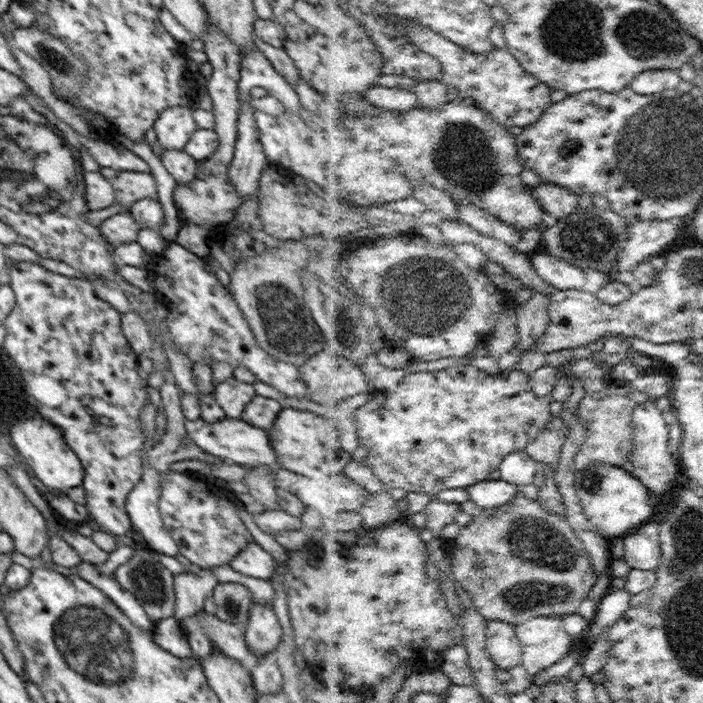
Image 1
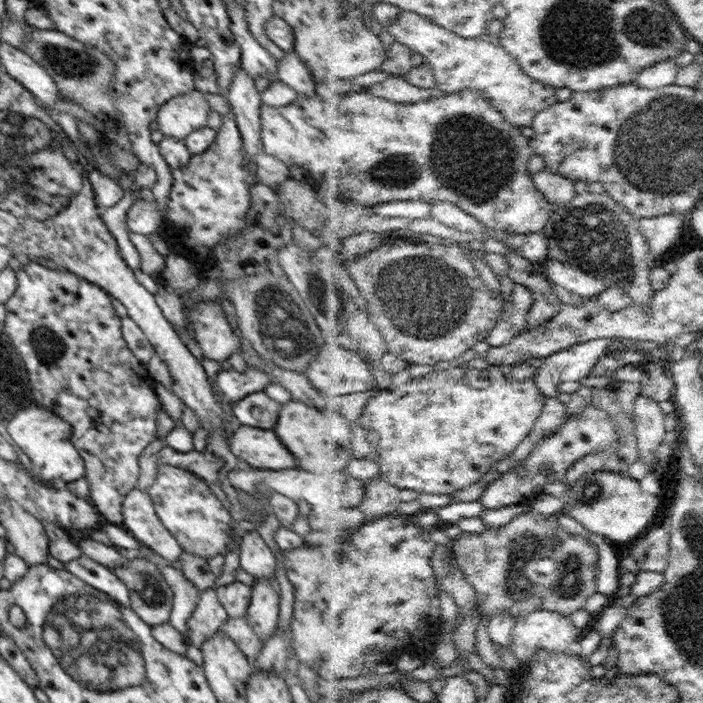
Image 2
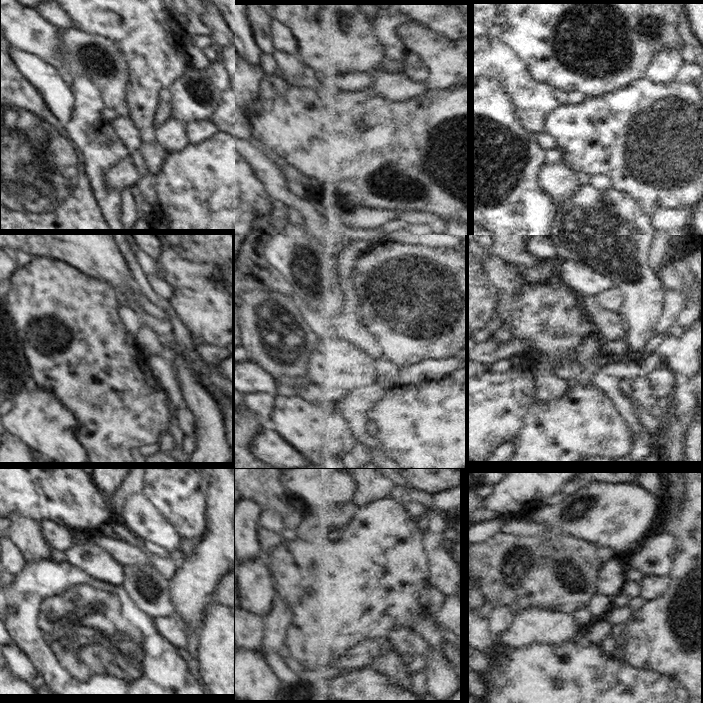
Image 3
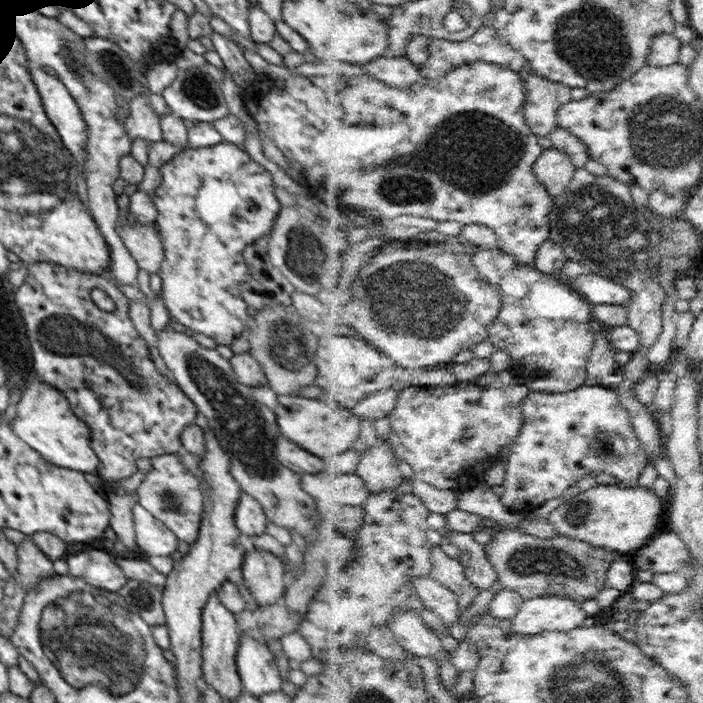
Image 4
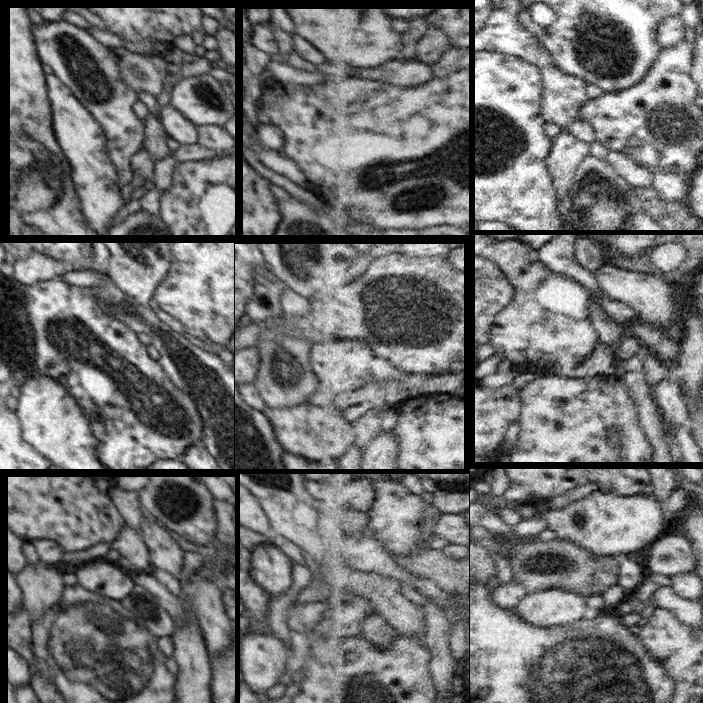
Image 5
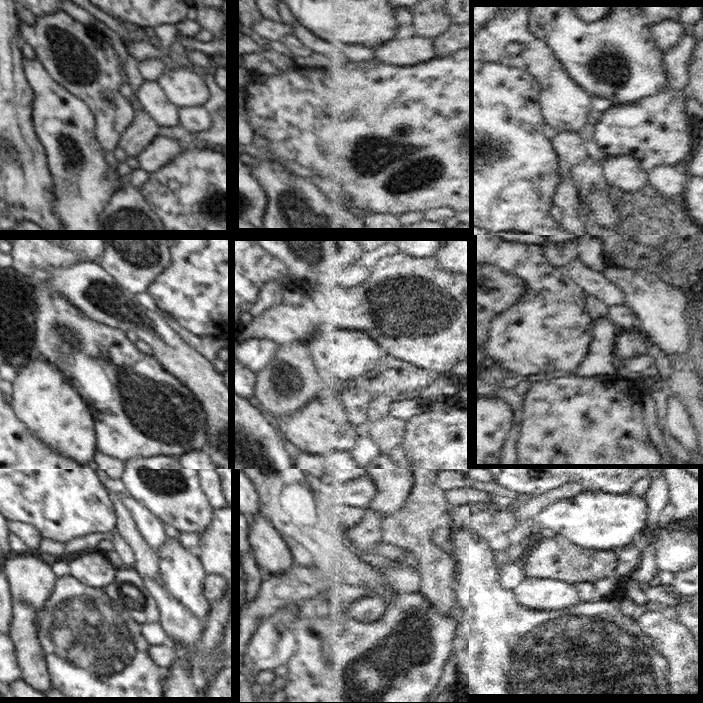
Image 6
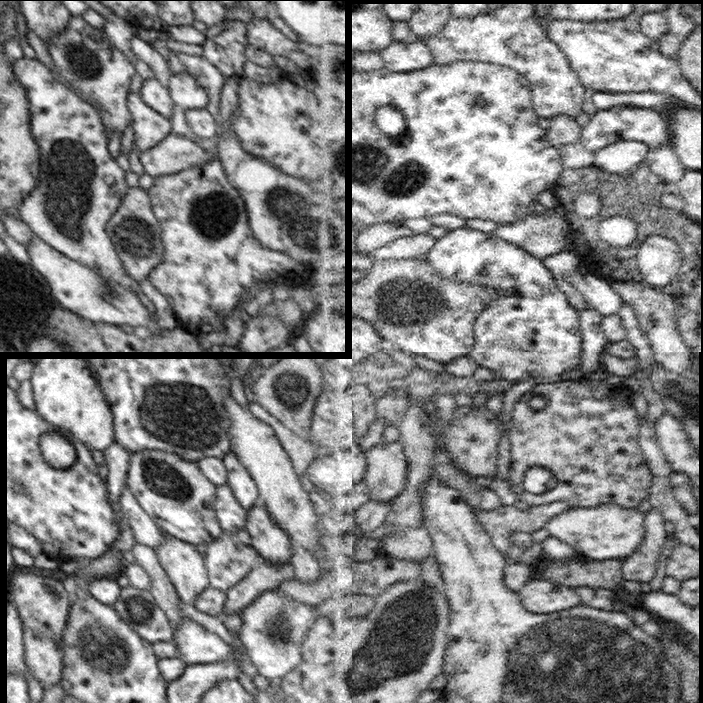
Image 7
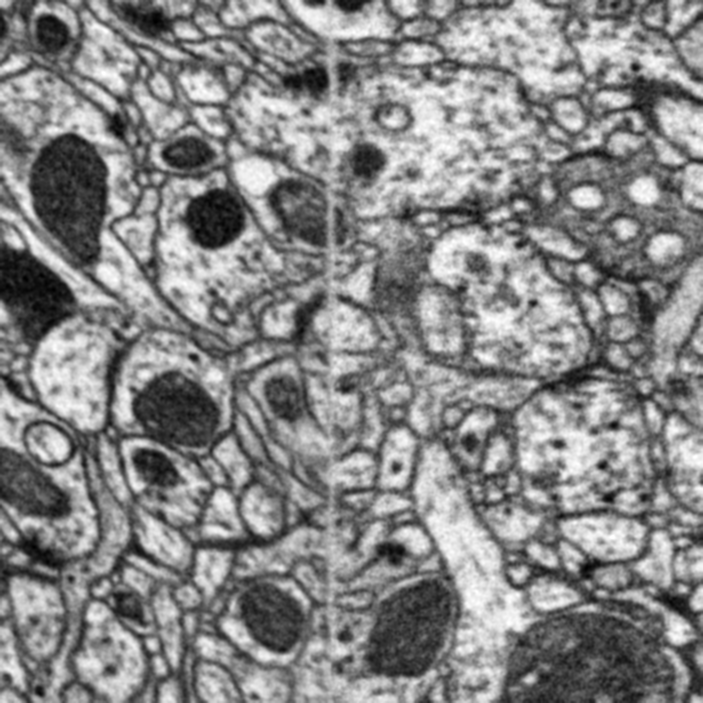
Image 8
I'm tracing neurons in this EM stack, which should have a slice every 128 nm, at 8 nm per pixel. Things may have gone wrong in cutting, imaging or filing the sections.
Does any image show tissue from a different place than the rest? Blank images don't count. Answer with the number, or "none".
none

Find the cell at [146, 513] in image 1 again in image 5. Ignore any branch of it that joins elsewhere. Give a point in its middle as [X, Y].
[165, 552]

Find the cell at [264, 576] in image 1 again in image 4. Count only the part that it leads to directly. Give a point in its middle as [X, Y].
[250, 518]

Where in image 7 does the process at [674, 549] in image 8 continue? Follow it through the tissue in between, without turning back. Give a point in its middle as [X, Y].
[644, 567]

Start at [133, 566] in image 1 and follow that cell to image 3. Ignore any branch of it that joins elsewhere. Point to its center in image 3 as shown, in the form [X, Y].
[144, 584]

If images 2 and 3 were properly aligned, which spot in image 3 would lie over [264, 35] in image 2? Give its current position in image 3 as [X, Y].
[262, 39]

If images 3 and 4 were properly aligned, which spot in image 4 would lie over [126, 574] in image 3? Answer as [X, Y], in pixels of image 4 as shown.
[127, 583]

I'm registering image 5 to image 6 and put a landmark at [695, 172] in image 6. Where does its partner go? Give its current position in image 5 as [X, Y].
[697, 160]

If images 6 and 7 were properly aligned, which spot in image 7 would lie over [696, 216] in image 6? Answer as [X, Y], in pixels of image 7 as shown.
[689, 212]

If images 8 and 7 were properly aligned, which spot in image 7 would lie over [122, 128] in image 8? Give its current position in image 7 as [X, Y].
[115, 128]

